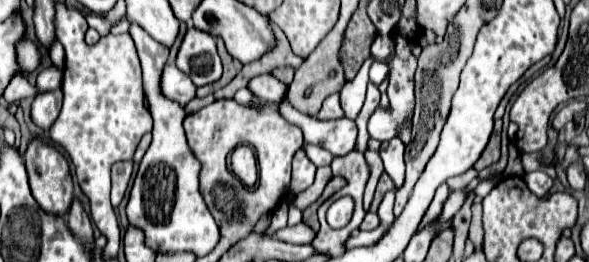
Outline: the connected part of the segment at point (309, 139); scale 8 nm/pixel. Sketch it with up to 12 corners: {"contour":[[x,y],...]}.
{"contour":[[287,100],[279,112],[298,121],[304,143],[334,157],[356,147],[358,129],[350,119],[320,121]]}

